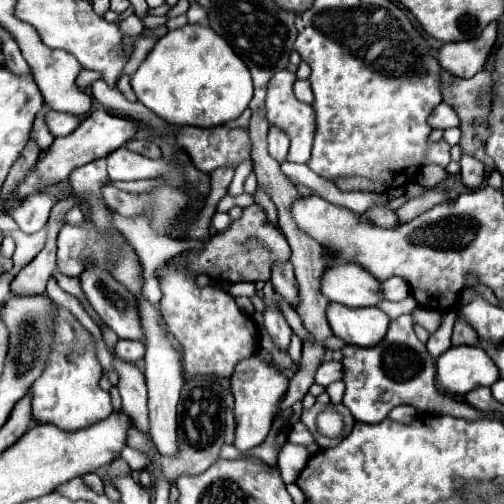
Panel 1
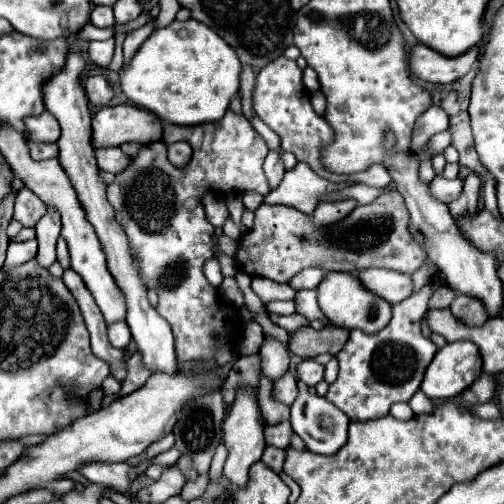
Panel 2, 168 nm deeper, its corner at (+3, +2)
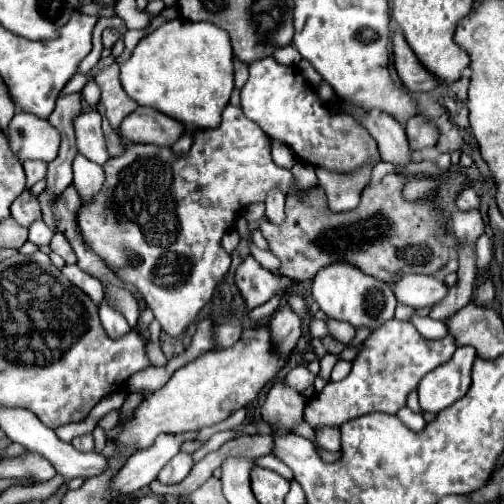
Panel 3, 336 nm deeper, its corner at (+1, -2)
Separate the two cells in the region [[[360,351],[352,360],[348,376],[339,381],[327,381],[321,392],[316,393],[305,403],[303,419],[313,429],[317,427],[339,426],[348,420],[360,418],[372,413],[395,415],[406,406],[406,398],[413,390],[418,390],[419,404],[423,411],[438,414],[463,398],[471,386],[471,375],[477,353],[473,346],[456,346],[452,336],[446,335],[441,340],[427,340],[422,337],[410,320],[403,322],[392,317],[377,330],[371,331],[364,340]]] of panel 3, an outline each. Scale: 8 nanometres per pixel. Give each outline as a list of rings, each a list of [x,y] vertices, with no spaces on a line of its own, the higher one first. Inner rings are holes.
[[[395,317],[371,331],[361,346],[351,362],[348,376],[339,381],[327,381],[321,392],[306,401],[303,419],[311,428],[317,429],[323,425],[341,427],[348,420],[372,413],[395,415],[406,406],[406,398],[410,392],[418,389],[422,377],[439,364],[447,362],[457,347],[452,336],[427,340],[410,320],[403,322]]]
[[[459,346],[447,362],[422,377],[418,386],[423,411],[438,414],[463,398],[471,386],[477,353],[473,346]]]

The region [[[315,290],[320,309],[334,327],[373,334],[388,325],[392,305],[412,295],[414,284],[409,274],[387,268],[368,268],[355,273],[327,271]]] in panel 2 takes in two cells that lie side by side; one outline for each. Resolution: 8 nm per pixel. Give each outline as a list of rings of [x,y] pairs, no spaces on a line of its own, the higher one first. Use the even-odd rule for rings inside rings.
[[[368,268],[355,272],[362,285],[391,305],[399,304],[414,293],[412,277],[387,268]]]
[[[327,271],[315,290],[320,309],[334,327],[346,328],[348,331],[359,329],[366,334],[373,334],[386,327],[391,319],[392,305],[364,287],[355,273]]]

